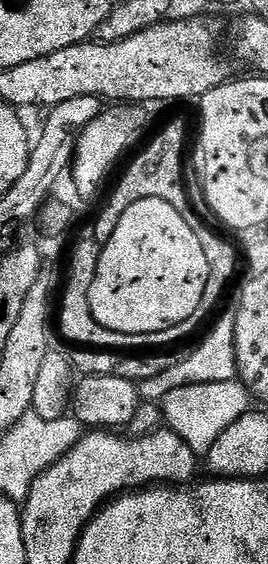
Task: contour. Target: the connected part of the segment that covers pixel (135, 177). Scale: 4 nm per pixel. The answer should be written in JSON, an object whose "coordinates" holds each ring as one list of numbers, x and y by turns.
{"coordinates":[[176,118,170,121,158,134,137,154,132,165,124,172,120,185,112,192,112,200,119,206,139,202,142,198,166,198,174,206,188,208,188,192,184,189,184,138,186,124]]}

